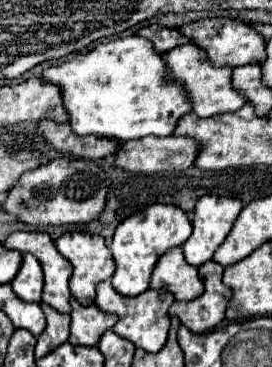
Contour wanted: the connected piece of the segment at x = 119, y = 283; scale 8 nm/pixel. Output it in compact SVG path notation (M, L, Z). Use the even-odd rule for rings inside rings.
M149 205L145 211L131 215L119 223L111 241L111 253L115 259L115 273L111 285L117 293L135 297L141 291L149 289L149 279L157 259L171 247L181 247L191 235L191 223L185 211L177 205Z

